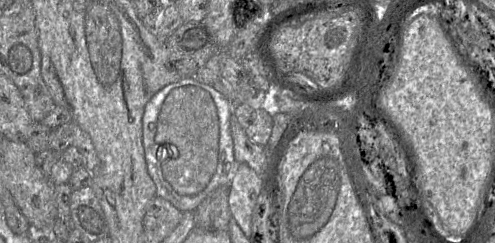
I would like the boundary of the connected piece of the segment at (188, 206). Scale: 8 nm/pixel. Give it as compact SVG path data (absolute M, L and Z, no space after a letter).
M184 76L179 81L170 83L160 89L147 102L142 118L143 123L143 146L145 161L149 175L156 186L156 195L168 200L181 212L194 212L199 205L217 188L231 184L238 170L238 163L234 156L234 143L231 135L231 116L233 105L230 100L215 86L204 84L198 81L194 76Z

